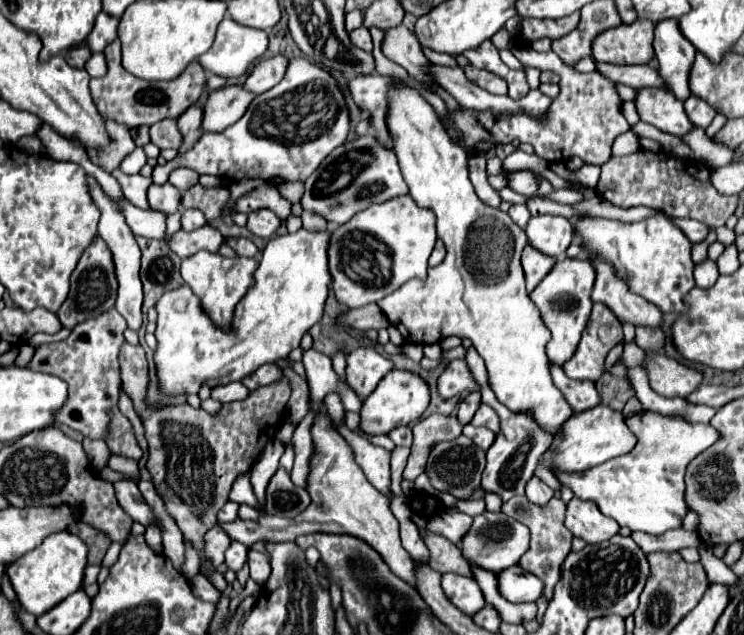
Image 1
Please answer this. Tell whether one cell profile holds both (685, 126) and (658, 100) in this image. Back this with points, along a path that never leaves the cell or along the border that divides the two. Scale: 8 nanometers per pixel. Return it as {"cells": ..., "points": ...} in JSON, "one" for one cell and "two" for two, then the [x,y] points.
{"cells":"one","points":[[685,125]]}

